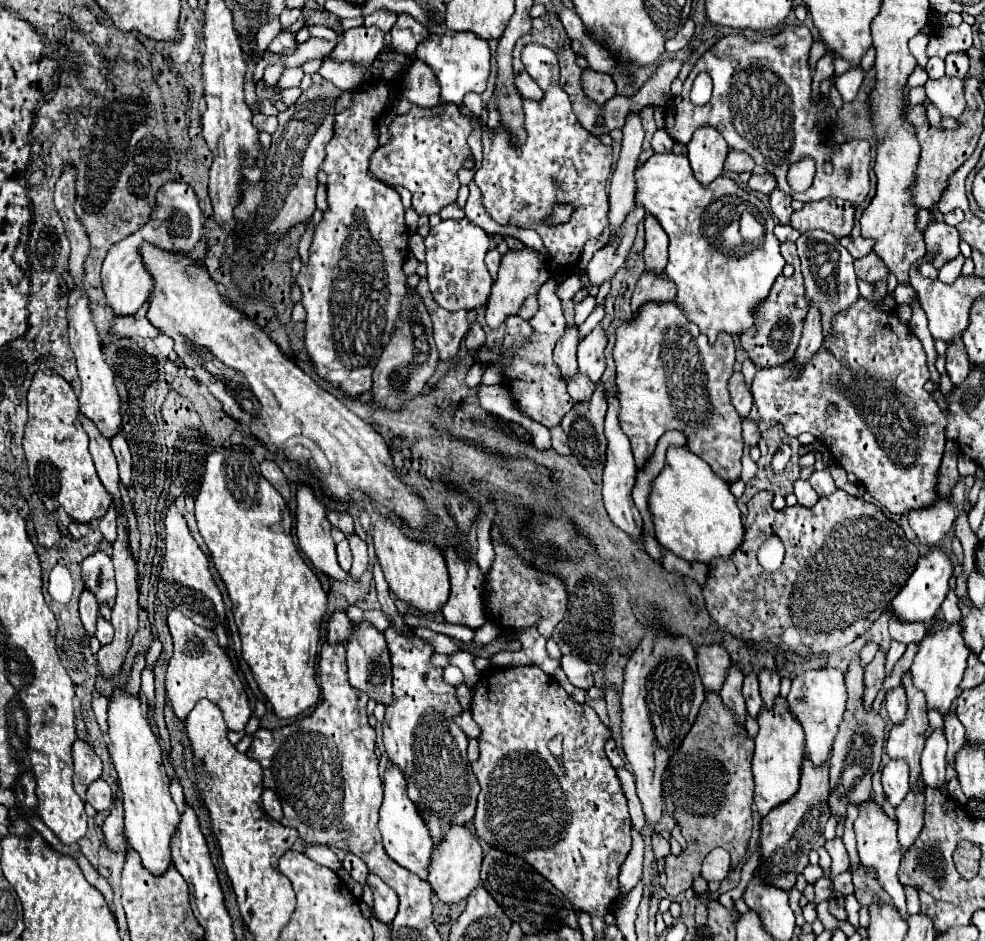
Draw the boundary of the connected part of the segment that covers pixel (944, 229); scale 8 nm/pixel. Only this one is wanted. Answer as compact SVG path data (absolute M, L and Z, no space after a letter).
M929 221L925 229L925 243L927 243L927 255L937 253L937 257L931 261L937 269L941 269L947 261L959 255L959 233L955 227L949 227L939 221Z

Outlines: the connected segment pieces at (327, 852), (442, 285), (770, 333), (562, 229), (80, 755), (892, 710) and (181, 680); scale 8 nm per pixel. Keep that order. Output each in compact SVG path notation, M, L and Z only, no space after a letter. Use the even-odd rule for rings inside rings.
M311 845L305 849L305 855L309 859L313 859L315 863L323 865L323 867L329 867L331 871L339 871L341 869L341 861L337 859L337 855L329 849L329 847L321 847L321 845Z
M447 219L431 227L425 237L425 263L427 281L433 299L447 311L471 311L481 309L491 293L491 275L485 265L485 255L489 251L489 235L469 219Z
M783 243L781 245L781 255L785 257L787 263L791 263L795 267L795 275L791 279L787 279L787 277L777 277L775 279L769 295L761 301L761 305L757 305L753 309L755 325L751 329L747 329L745 333L739 335L741 347L747 351L749 359L759 369L783 365L783 363L787 363L787 361L793 359L795 349L797 349L799 339L801 339L805 313L807 313L805 287L803 287L803 277L801 277L801 269L799 269L799 257L797 257L795 243Z
M535 43L525 45L521 61L537 85L545 89L545 97L541 101L523 99L523 127L527 131L523 145L511 143L511 131L503 125L493 131L485 127L481 137L483 161L473 181L481 189L483 205L493 221L499 225L535 229L551 253L551 257L545 257L551 271L571 275L579 263L583 245L589 239L597 239L607 225L611 147L603 145L595 135L583 129L573 115L571 101L559 85L557 55L551 49ZM555 203L571 203L577 209L569 225L545 225Z
M77 739L73 745L73 789L85 801L87 787L101 777L101 759L95 755L93 747Z
M901 685L885 693L885 707L887 707L889 719L891 719L893 723L901 723L901 721L905 719L907 697L905 697L905 689L903 689Z
M177 611L169 613L167 625L173 639L173 657L169 659L167 667L165 691L175 717L181 721L187 719L199 699L209 699L221 709L229 731L243 731L251 717L251 709L227 653L217 643L217 635L211 629L195 625L193 621L189 621L189 617Z

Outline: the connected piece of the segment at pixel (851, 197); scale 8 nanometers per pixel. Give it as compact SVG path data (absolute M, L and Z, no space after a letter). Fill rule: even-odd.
M787 25L779 33L769 35L769 37L761 37L757 41L751 37L745 37L741 33L723 37L697 61L697 65L693 67L693 71L689 73L689 77L683 85L681 95L669 101L669 109L665 111L667 133L677 143L687 145L697 127L713 125L715 129L721 131L721 135L725 137L725 141L731 149L749 153L759 167L773 173L777 177L779 189L789 193L793 199L809 203L809 201L819 201L819 199L827 199L827 197L839 197L839 199L851 201L853 205L861 205L865 201L865 197L869 195L869 161L871 161L869 143L853 139L853 141L845 141L837 147L831 145L831 141L829 141L831 127L821 113L819 101L813 101L813 97L811 97L811 69L809 69L811 43L813 43L811 31L805 25ZM701 71L707 71L713 79L713 97L709 103L695 107L689 101L689 83L693 83L693 79ZM801 157L813 157L817 163L817 173L815 173L815 181L813 181L811 189L807 189L805 193L795 193L787 183L787 169L791 163L795 163ZM827 161L833 165L831 175L827 175L823 171L823 165ZM847 169L851 169L849 177L845 175Z

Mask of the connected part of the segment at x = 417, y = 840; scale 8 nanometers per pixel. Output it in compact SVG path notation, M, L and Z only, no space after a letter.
M397 765L387 767L387 771L383 775L383 787L385 787L385 801L381 805L381 819L379 819L383 849L401 867L405 867L411 873L415 873L417 877L425 879L425 867L429 865L429 853L433 847L433 839L429 835L429 829L425 827L423 817L417 811L417 805L407 795L407 783L405 783L403 771Z

